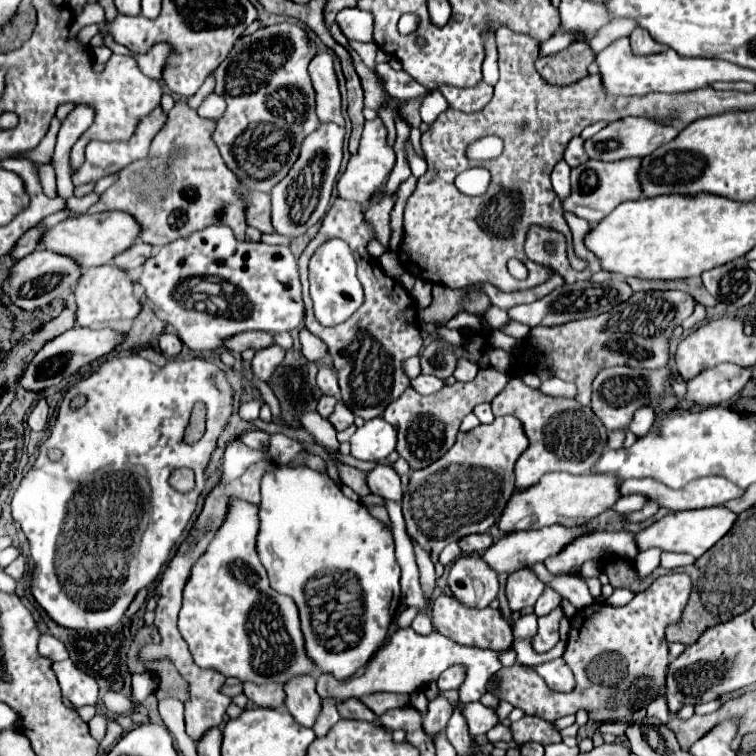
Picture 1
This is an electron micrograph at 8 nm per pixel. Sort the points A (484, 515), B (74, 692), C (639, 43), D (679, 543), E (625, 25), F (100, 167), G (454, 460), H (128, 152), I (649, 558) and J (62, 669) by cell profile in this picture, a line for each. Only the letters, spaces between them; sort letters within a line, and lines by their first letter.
A G
B J
C
D
E
F H
I

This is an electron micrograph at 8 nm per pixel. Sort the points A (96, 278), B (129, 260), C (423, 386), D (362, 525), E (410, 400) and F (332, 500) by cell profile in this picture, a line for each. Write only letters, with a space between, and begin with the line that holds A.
A
B
C
D F
E

